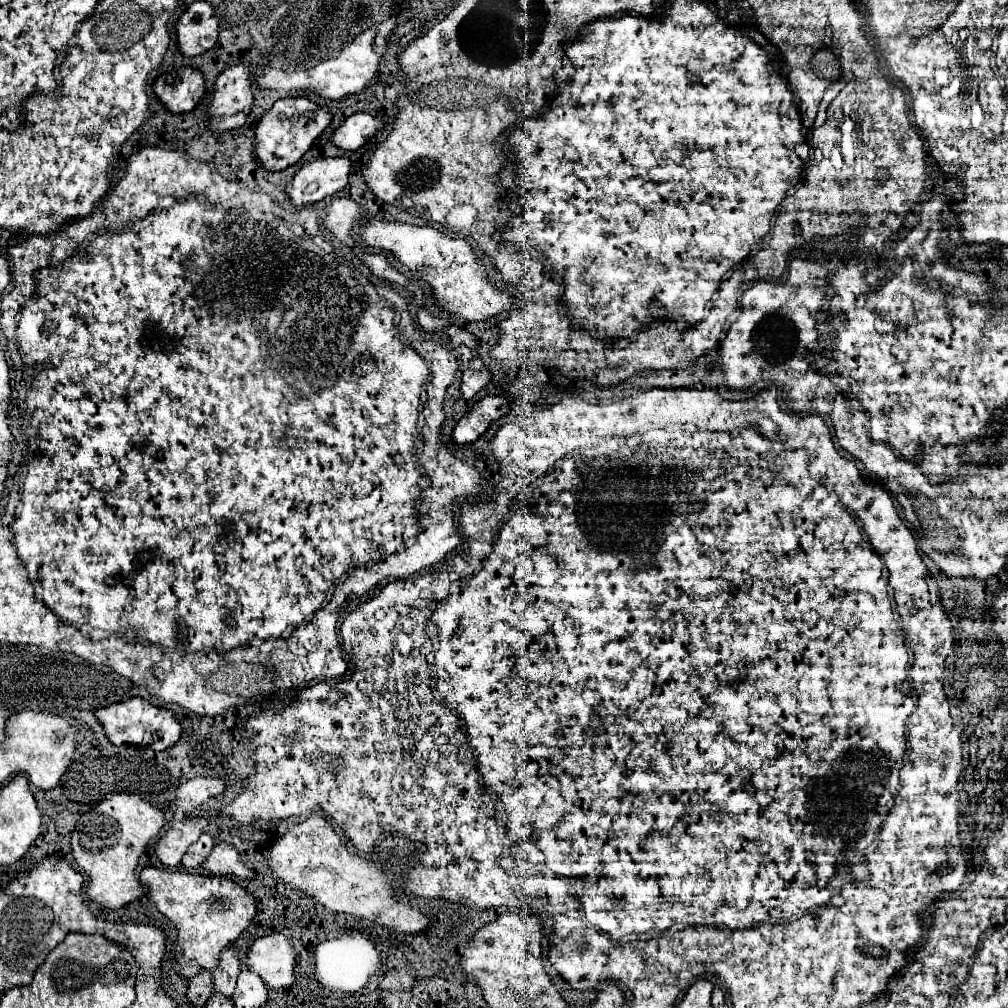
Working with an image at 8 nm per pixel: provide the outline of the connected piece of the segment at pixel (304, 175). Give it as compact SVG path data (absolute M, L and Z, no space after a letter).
M344 157L306 161L284 187L284 191L294 207L320 203L322 199L332 197L346 187L350 167L350 159Z

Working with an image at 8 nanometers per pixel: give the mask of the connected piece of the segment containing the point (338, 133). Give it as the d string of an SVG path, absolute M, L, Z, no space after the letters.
M354 113L344 119L344 123L330 133L330 141L344 151L356 151L362 147L374 133L378 133L384 127L384 121L380 117L374 117L370 113Z

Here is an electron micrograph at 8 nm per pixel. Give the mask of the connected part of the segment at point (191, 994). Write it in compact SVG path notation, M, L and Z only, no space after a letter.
M200 971L190 983L188 983L188 989L186 989L186 997L192 1005L196 1007L204 1007L206 1001L210 999L212 995L212 975L210 971Z

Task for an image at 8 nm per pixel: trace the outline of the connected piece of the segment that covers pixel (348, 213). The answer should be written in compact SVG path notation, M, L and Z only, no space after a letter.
M332 199L332 203L326 207L324 225L334 233L334 237L348 247L354 245L352 241L352 229L356 221L360 219L360 207L352 199Z

